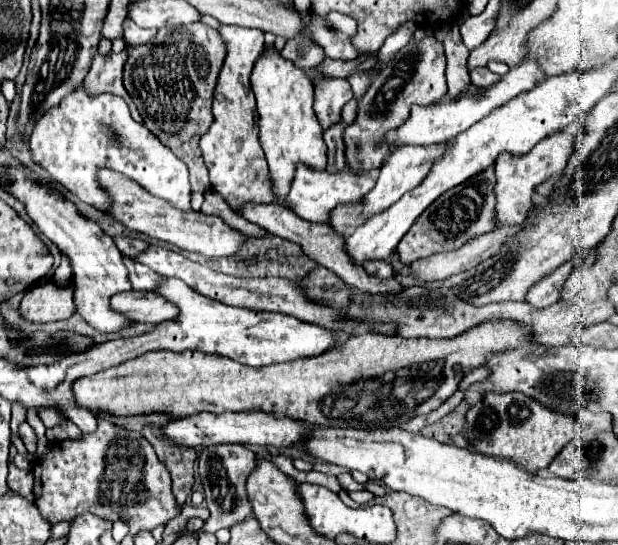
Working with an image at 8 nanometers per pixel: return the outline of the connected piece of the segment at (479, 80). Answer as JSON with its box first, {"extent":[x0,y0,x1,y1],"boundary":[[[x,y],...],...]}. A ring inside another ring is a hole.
{"extent":[470,68,496,86],"boundary":[[[478,68],[478,70],[472,70],[472,74],[470,74],[474,86],[490,86],[496,82],[494,76],[496,74],[492,74],[488,68]]]}

